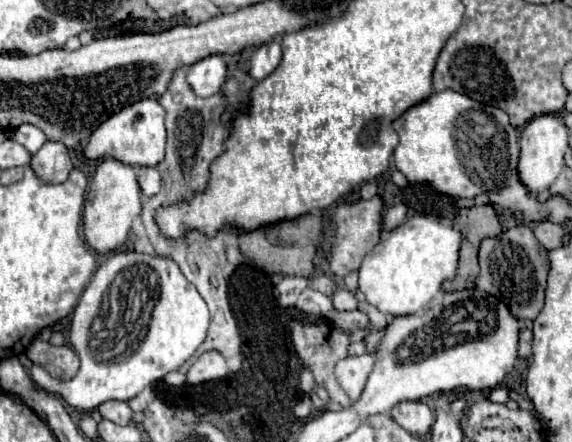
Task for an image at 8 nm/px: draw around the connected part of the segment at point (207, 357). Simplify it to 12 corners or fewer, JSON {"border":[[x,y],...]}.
{"border":[[206,351],[188,369],[186,383],[228,375],[220,351]]}

